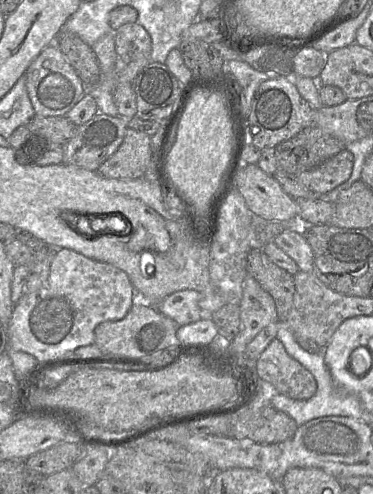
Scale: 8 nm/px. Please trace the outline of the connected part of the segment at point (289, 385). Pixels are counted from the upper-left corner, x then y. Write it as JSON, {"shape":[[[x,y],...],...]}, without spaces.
{"shape":[[[277,338],[262,352],[254,368],[259,380],[268,382],[274,393],[294,400],[307,400],[316,393],[317,383],[312,373],[290,357]]]}

